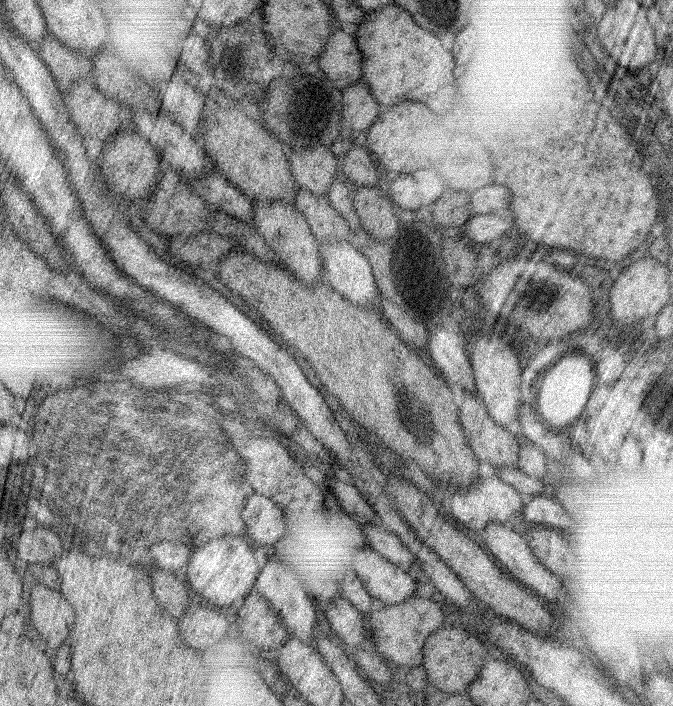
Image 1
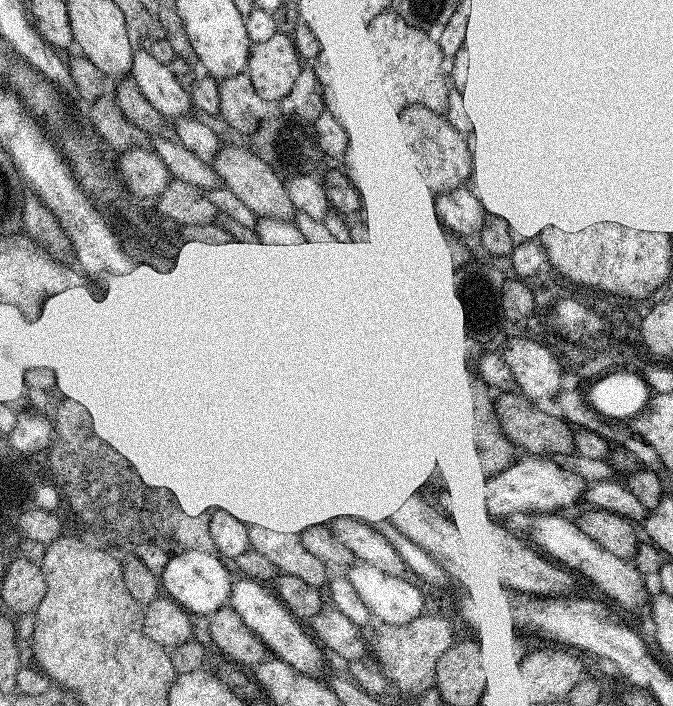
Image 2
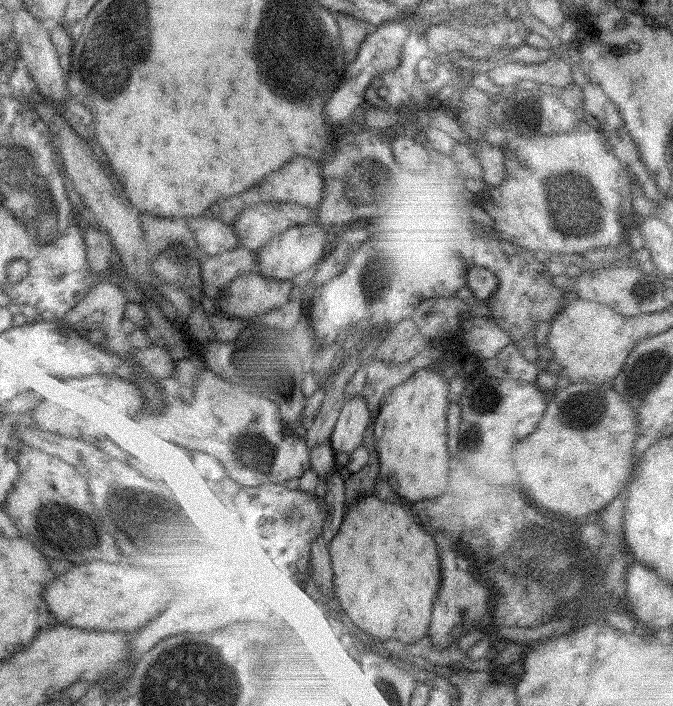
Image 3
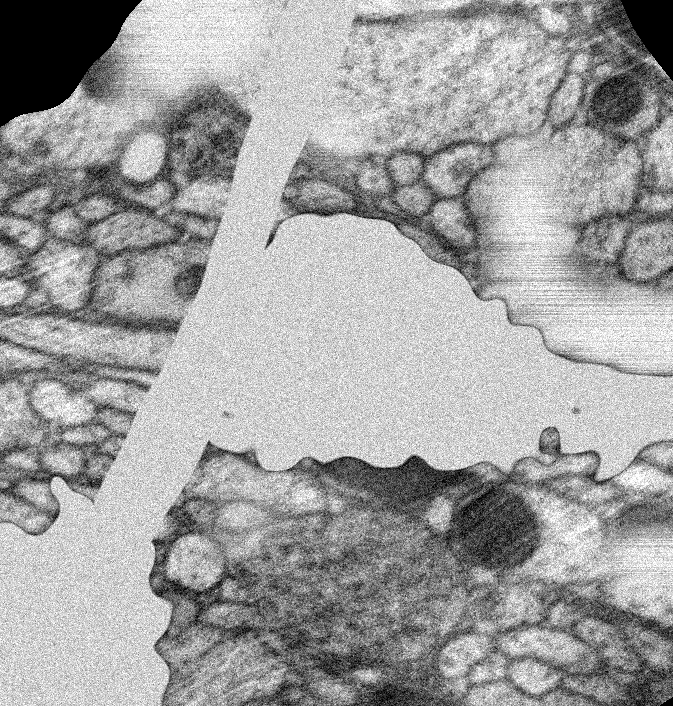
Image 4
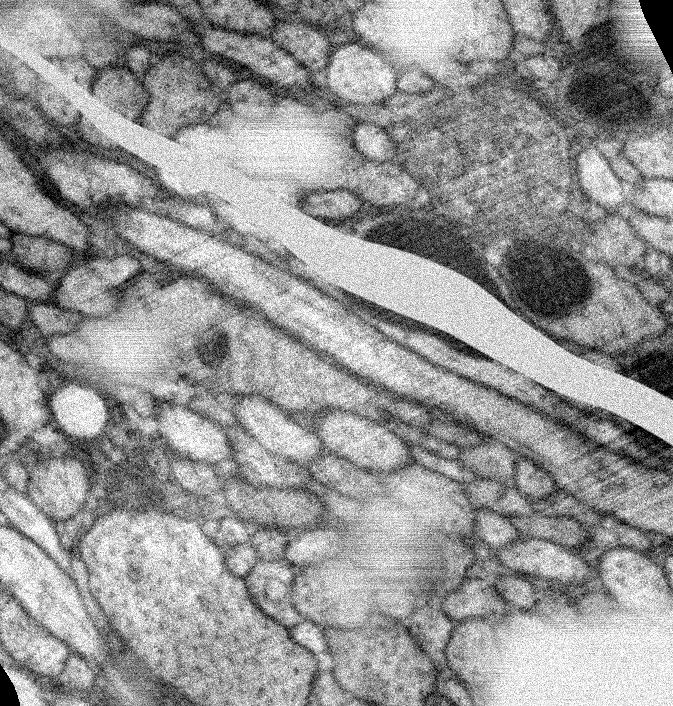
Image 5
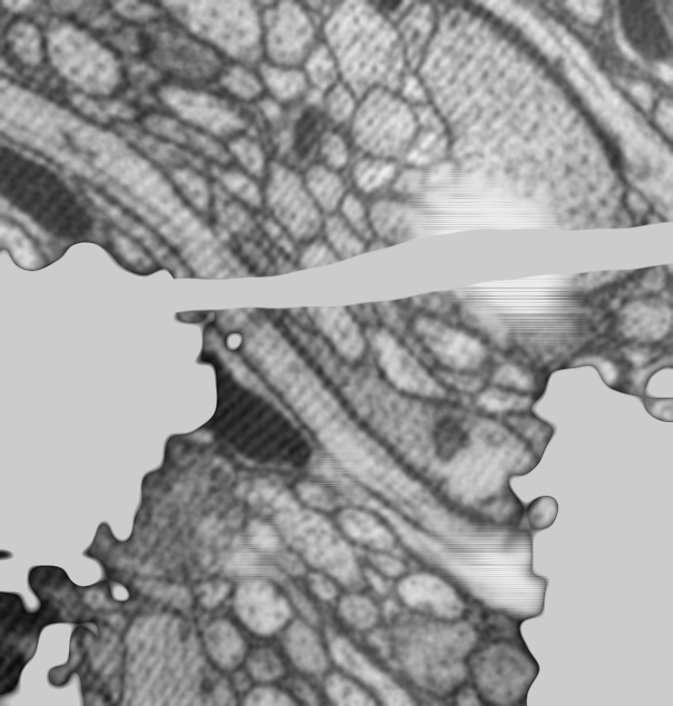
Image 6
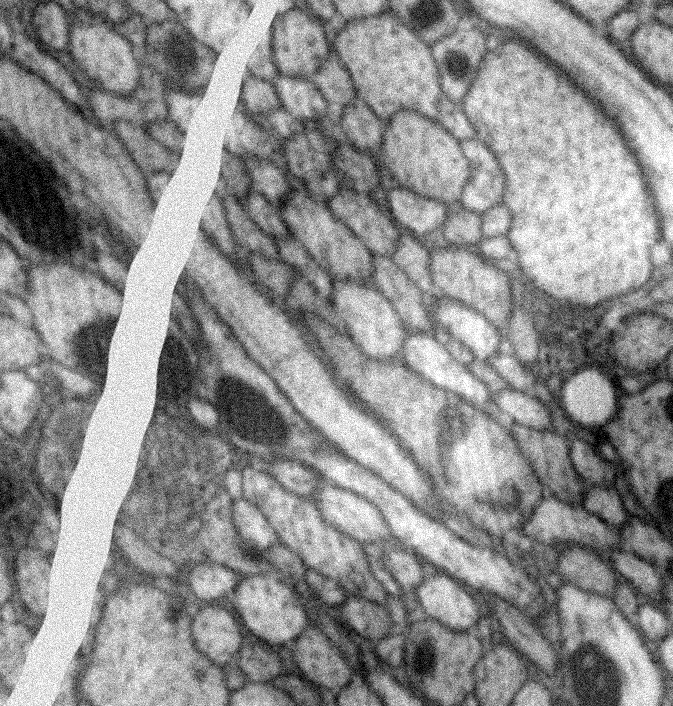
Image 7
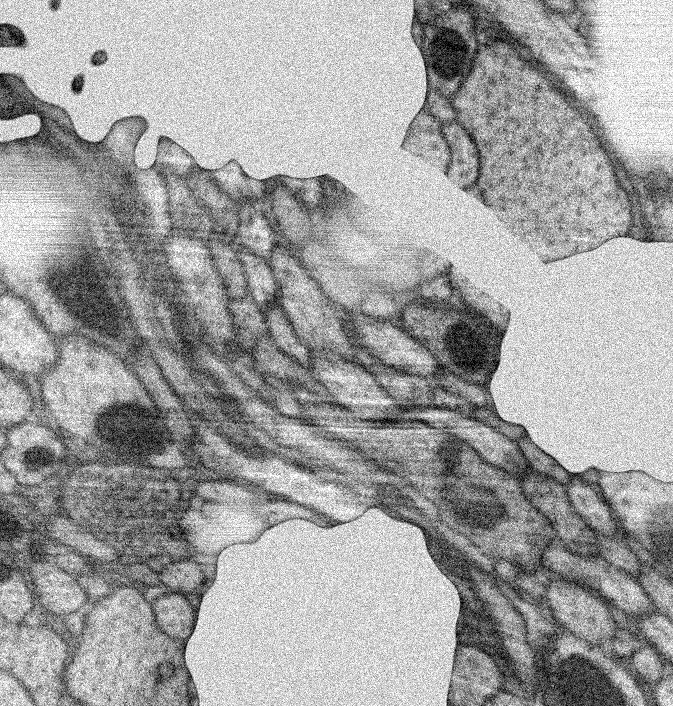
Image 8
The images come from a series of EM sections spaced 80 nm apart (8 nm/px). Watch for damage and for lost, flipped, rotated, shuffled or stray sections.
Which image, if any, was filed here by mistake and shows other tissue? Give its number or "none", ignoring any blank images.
3

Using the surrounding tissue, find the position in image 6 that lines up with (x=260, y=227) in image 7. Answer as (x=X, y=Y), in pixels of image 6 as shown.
(x=253, y=217)

